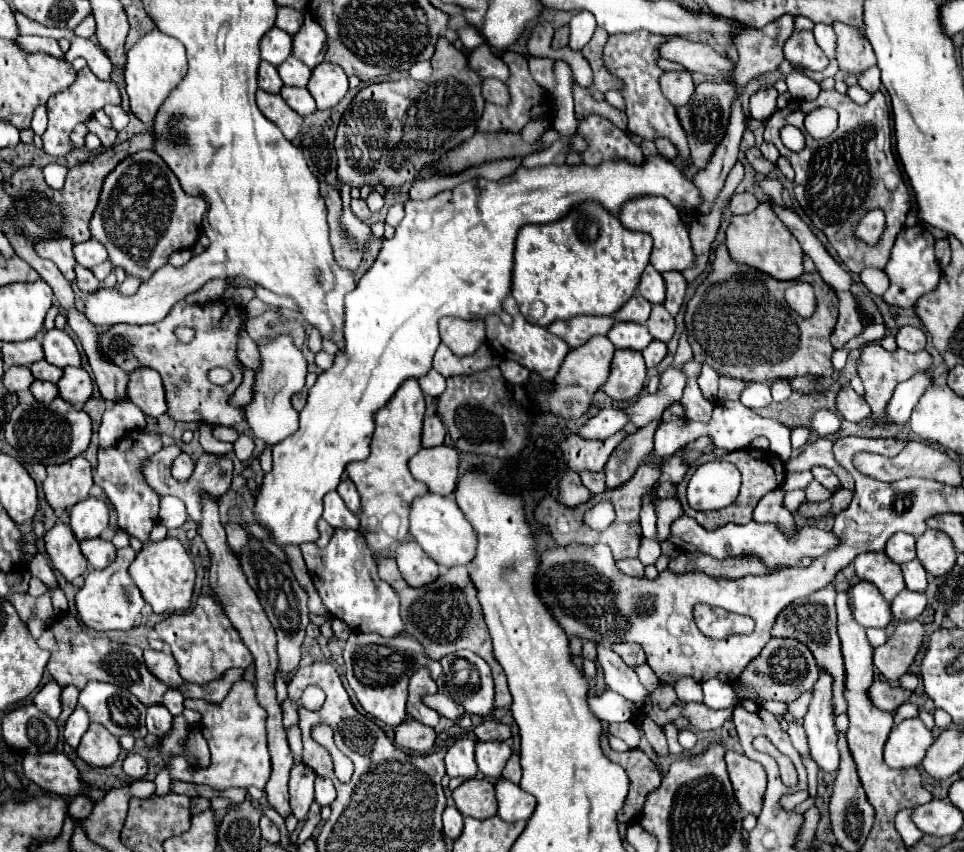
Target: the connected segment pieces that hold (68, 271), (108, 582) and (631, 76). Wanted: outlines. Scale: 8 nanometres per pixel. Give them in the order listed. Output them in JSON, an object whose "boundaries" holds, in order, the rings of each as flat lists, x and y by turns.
{"boundaries":[[[40,240,34,244,38,256,52,260,68,282,72,282,76,278,76,274,74,274,76,260,72,254,72,246,74,246,72,240,44,240,44,242]],[[126,546,116,552,116,560,108,564,104,570,92,570,86,574,86,582,76,594,76,612,84,622,84,626,96,632,108,632,108,630,126,632,136,624,136,618,140,616,140,610,144,608,146,602,128,574,128,566,134,562,134,558,136,552,130,546]],[[650,32,614,34,608,38,608,42,604,46,602,60,604,60,604,68,608,68,608,72,622,82,620,94,626,102,628,130,642,138,648,138,648,140,666,136,666,138,674,140,680,156,686,158,690,154,688,142,686,142,686,132,682,130,682,124,676,116,676,108,660,92,660,82,658,82,660,76,664,74,664,70,658,68,658,64,656,64,656,60,660,58,658,48,666,40,668,40,668,36,658,36,658,34,650,34]]]}

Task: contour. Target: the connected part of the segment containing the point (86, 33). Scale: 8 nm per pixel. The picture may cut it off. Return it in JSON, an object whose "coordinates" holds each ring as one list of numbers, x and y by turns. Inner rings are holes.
{"coordinates":[[88,16,78,28,74,28,74,34,80,38,92,38,94,36,94,18]]}

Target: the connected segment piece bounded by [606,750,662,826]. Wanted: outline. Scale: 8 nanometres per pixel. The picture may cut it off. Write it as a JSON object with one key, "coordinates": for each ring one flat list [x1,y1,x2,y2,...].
{"coordinates":[[628,750,628,752,606,752,612,762,618,762,630,776,630,792,624,802,624,808,618,814,620,824,632,824,642,814,642,806,652,790,660,786,660,772,656,764,642,752,642,750]]}

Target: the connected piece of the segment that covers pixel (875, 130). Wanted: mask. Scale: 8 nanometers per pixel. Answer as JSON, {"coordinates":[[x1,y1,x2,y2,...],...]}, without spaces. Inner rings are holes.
{"coordinates":[[822,90,820,96,812,102,804,100,792,100,784,110,776,110,766,120,766,132,764,140,772,142,780,154,784,154,794,172,794,196,806,216,812,220,816,228,820,228,828,242,834,246,838,258,852,274,860,274,864,268,878,268,882,270,890,258,890,248,894,244,896,234,902,230,906,222,906,214,910,210,910,194,904,186,900,168,892,154,892,142,890,142,890,112,886,106,886,98,882,92,872,94,872,98,866,104,856,104,848,96,838,94,836,90],[830,106,838,112,838,128,832,136,816,140,812,136,806,136,806,146,800,152,788,150,780,140,780,128,774,128,774,124,792,124,804,132,804,118,810,110],[886,174,898,176,898,186,884,186],[870,208,882,208,888,218,888,236,882,236,880,244,868,252,868,248,862,242,856,242,852,232,858,224,858,220,870,212]]}

